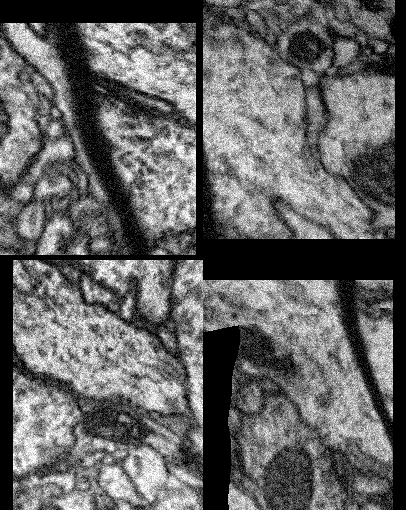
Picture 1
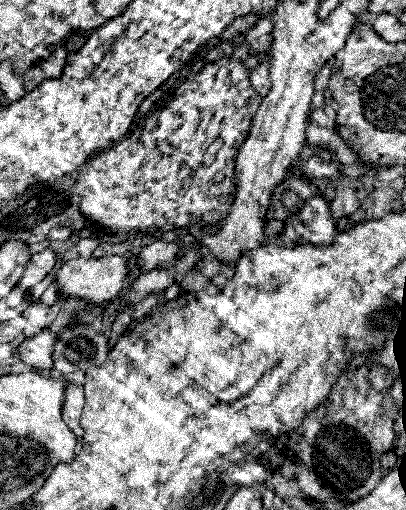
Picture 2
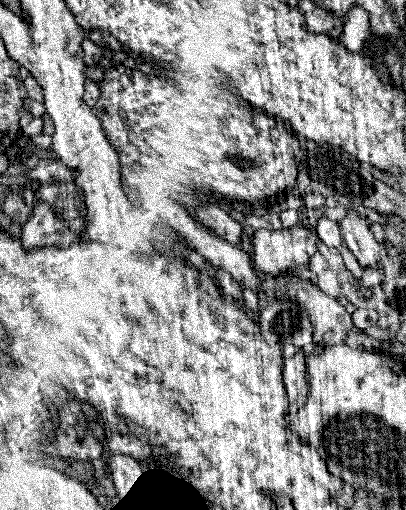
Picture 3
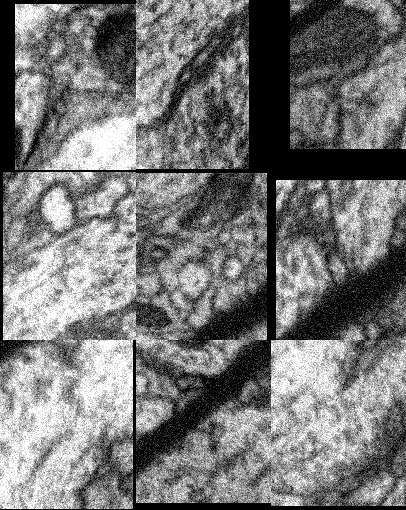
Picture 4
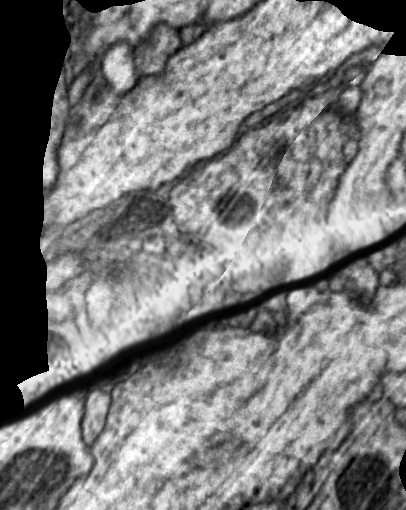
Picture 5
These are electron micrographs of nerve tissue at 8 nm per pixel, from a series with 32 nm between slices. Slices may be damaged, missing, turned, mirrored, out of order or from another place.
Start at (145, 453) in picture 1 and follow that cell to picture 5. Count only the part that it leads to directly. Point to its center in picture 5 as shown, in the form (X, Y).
(98, 297)

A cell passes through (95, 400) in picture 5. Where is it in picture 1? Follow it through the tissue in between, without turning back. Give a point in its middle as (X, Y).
(316, 110)

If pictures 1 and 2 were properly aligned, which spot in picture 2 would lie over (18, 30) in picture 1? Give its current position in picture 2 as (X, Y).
(337, 26)

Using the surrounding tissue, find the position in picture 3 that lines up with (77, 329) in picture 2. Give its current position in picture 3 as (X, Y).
(291, 300)

